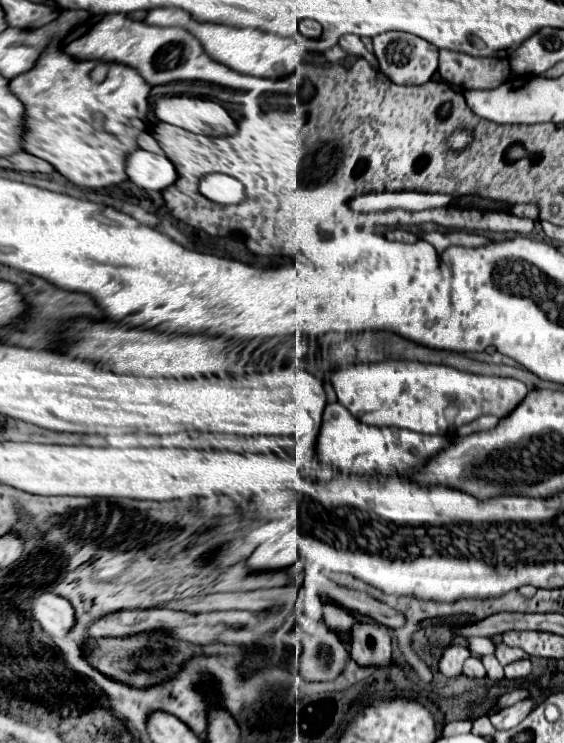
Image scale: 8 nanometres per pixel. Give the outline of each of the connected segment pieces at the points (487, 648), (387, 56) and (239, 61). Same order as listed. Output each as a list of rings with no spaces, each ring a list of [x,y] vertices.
[[[470,638],[468,642],[468,650],[472,656],[482,658],[482,656],[492,656],[496,652],[496,644],[490,638]]]
[[[386,32],[374,38],[374,54],[378,58],[380,70],[396,84],[424,84],[432,78],[438,68],[438,48],[426,40],[406,34],[406,32]]]
[[[154,8],[148,12],[146,24],[156,24],[156,26],[178,26],[178,28],[188,28],[208,56],[212,60],[244,74],[260,76],[260,78],[284,78],[294,72],[298,66],[298,50],[296,50],[296,40],[294,38],[284,38],[276,34],[268,34],[262,30],[252,30],[252,28],[234,28],[234,26],[224,26],[224,24],[210,24],[210,22],[196,22],[188,12],[180,8]]]

